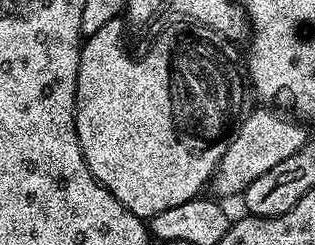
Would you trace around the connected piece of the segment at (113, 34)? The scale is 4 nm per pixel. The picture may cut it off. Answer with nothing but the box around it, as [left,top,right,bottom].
[74,19,222,218]

